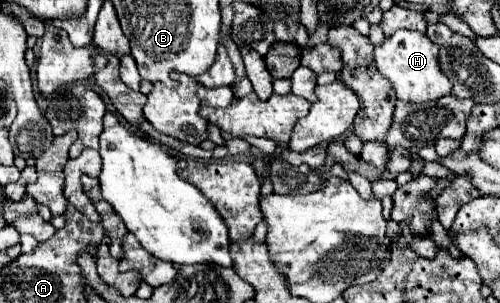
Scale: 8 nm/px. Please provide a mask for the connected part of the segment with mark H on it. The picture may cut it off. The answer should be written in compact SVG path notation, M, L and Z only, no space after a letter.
M400 31L392 37L386 37L384 43L374 45L374 63L376 69L392 83L396 97L408 103L424 103L436 101L442 95L448 95L452 85L438 67L438 45L430 43L426 35L418 31Z

